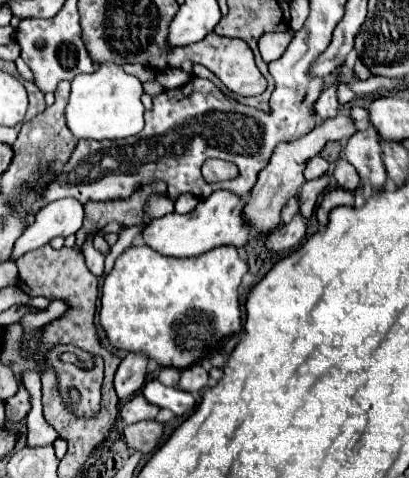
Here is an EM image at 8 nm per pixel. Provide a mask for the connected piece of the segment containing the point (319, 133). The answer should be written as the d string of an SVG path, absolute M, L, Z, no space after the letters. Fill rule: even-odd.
M339 113L337 117L333 119L325 119L321 125L317 125L309 135L297 139L297 141L289 141L289 143L279 143L275 149L273 149L273 155L269 157L269 163L267 167L259 173L257 177L257 183L253 185L251 193L249 193L249 201L245 203L243 207L243 219L251 225L251 229L257 229L259 233L267 235L271 233L277 225L279 225L279 215L281 215L281 209L285 207L285 203L297 195L297 189L305 183L303 179L303 169L305 169L305 163L319 155L319 151L325 147L325 143L329 141L347 141L353 133L357 133L355 129L355 121L349 117L349 115L343 115Z

